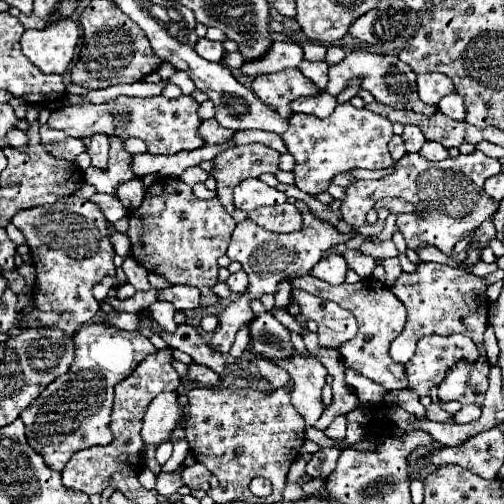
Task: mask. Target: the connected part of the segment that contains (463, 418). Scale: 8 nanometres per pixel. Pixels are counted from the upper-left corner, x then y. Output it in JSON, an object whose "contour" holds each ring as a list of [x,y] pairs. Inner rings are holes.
{"contour":[[[463,405],[459,413],[455,413],[455,423],[469,423],[481,417],[481,407],[479,405]]]}

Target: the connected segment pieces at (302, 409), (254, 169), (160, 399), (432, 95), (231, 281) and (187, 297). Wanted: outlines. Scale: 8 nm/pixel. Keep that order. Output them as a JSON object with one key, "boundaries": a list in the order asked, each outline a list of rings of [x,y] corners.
{"boundaries":[[[[293,351],[287,359],[277,359],[277,367],[283,367],[295,381],[291,393],[291,405],[305,417],[305,423],[311,427],[323,413],[321,389],[325,385],[327,369],[311,353]]],[[[249,143],[239,147],[229,147],[219,153],[213,163],[213,177],[217,179],[217,197],[227,213],[235,213],[233,189],[247,177],[277,173],[279,171],[279,153],[263,143]]],[[[159,393],[147,407],[143,417],[143,429],[141,437],[145,443],[159,445],[169,439],[171,431],[177,427],[177,423],[183,417],[183,409],[179,407],[177,393]]],[[[423,73],[417,75],[417,89],[419,89],[419,99],[427,105],[437,105],[437,101],[453,91],[453,81],[445,77],[443,73]]],[[[237,271],[237,273],[229,275],[227,285],[231,287],[231,291],[233,291],[233,293],[243,293],[243,291],[247,289],[247,285],[249,285],[249,277],[247,277],[247,273],[245,273],[245,271]]],[[[173,285],[165,289],[157,289],[157,297],[161,301],[169,301],[175,305],[175,309],[197,309],[199,307],[199,291],[191,285]]]]}

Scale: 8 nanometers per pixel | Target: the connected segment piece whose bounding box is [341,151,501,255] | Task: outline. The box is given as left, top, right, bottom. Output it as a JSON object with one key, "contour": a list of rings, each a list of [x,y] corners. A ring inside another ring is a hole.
{"contour":[[[481,151],[469,155],[447,157],[445,161],[429,161],[419,153],[405,153],[393,165],[393,173],[379,181],[353,181],[345,187],[345,197],[341,201],[341,217],[345,223],[353,225],[360,234],[374,236],[378,228],[366,221],[367,211],[381,197],[401,197],[411,205],[419,207],[417,213],[399,215],[399,231],[405,235],[405,241],[411,249],[417,249],[419,243],[435,245],[445,255],[451,255],[453,245],[477,229],[485,219],[493,217],[499,203],[493,201],[483,191],[487,177],[501,171],[499,159],[487,157]]]}

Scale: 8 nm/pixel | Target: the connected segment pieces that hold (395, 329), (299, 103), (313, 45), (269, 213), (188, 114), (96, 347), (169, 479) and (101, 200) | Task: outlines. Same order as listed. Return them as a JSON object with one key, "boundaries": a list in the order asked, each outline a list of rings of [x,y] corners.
{"boundaries":[[[[313,275],[299,277],[297,281],[293,281],[293,287],[301,287],[327,301],[335,301],[337,305],[341,305],[343,309],[349,309],[357,317],[357,321],[359,321],[357,337],[353,337],[351,341],[347,341],[339,347],[339,353],[343,355],[343,363],[347,367],[351,367],[351,369],[359,371],[361,375],[365,375],[367,379],[383,385],[387,391],[405,389],[405,369],[401,363],[395,363],[389,357],[389,343],[403,331],[407,313],[405,313],[405,305],[401,305],[401,301],[397,301],[395,293],[389,287],[385,287],[383,283],[379,283],[375,279],[361,279],[353,285],[349,285],[349,283],[329,285]]],[[[323,91],[321,95],[315,95],[315,97],[297,97],[291,103],[291,109],[295,113],[307,113],[323,119],[323,117],[329,117],[329,113],[333,113],[335,105],[337,105],[335,97]]],[[[307,41],[301,47],[304,51],[304,59],[309,61],[325,61],[327,48],[316,41]]],[[[295,205],[262,206],[249,211],[249,218],[273,233],[293,233],[303,227],[303,215]]],[[[181,95],[177,99],[167,97],[117,97],[115,101],[93,105],[93,103],[81,103],[81,105],[67,105],[49,115],[47,125],[51,129],[61,129],[71,137],[89,137],[91,133],[105,133],[105,135],[119,135],[119,137],[139,137],[145,141],[147,151],[151,155],[173,155],[183,149],[197,149],[203,145],[203,139],[199,135],[199,123],[197,117],[199,103],[189,97]]],[[[89,323],[83,329],[79,329],[73,339],[75,339],[75,361],[71,369],[57,381],[53,381],[41,393],[41,397],[37,397],[37,401],[21,413],[29,445],[37,449],[37,453],[45,459],[45,463],[53,471],[61,471],[65,467],[65,461],[69,461],[69,457],[75,451],[87,449],[89,445],[107,445],[113,439],[107,427],[109,413],[113,407],[113,387],[119,381],[123,381],[129,375],[129,371],[133,371],[149,353],[157,351],[141,331],[119,331],[105,323]]],[[[161,471],[157,475],[157,493],[163,495],[163,497],[171,497],[173,493],[177,493],[177,489],[183,485],[183,479],[181,479],[181,473],[179,471],[173,471],[173,473],[165,473]]],[[[95,193],[89,201],[93,201],[95,205],[99,205],[99,209],[103,211],[105,219],[115,223],[119,219],[123,219],[123,215],[127,215],[127,209],[121,205],[121,201],[115,195],[107,195],[107,193]]]]}

